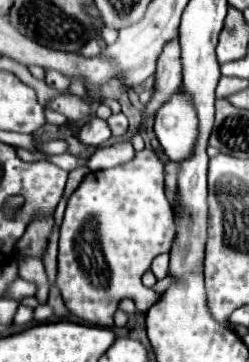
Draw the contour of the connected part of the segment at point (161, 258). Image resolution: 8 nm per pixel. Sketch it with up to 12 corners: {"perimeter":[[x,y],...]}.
{"perimeter":[[169,253],[153,259],[151,271],[157,279],[167,275]]}

